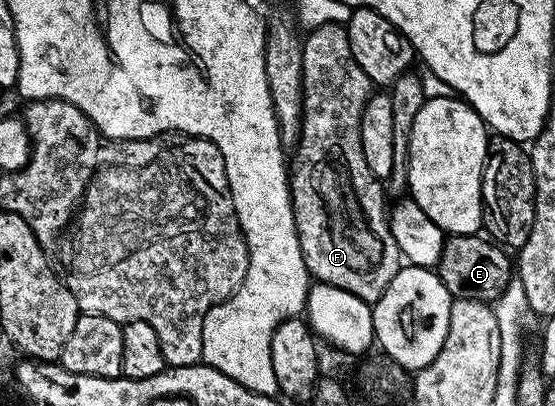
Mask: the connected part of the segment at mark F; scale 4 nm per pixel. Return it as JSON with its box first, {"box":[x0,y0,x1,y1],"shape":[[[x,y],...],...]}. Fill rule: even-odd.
{"box":[289,23,401,305],"shape":[[[342,23],[340,24],[329,24],[323,26],[317,26],[316,29],[308,31],[305,39],[303,40],[303,117],[301,118],[301,134],[299,135],[299,143],[295,145],[293,149],[293,155],[295,155],[295,161],[292,159],[289,164],[289,179],[291,181],[291,205],[293,206],[293,214],[295,215],[295,225],[297,226],[297,234],[299,235],[299,241],[301,242],[301,254],[305,258],[305,266],[307,267],[308,277],[312,281],[320,284],[328,284],[329,286],[337,286],[341,290],[345,290],[349,294],[353,294],[357,298],[361,298],[366,304],[375,305],[376,302],[381,298],[381,294],[385,294],[387,284],[393,277],[395,277],[397,269],[401,264],[401,257],[399,255],[399,247],[397,242],[393,238],[391,233],[391,226],[389,223],[388,213],[385,211],[385,204],[383,208],[383,192],[385,196],[385,188],[381,185],[380,177],[373,174],[373,170],[369,170],[369,162],[365,162],[365,150],[361,150],[361,114],[365,110],[367,105],[367,99],[373,94],[373,85],[371,79],[365,74],[365,70],[361,70],[361,66],[357,66],[357,58],[353,58],[353,50],[349,46],[349,34],[347,33],[346,27]]]}

